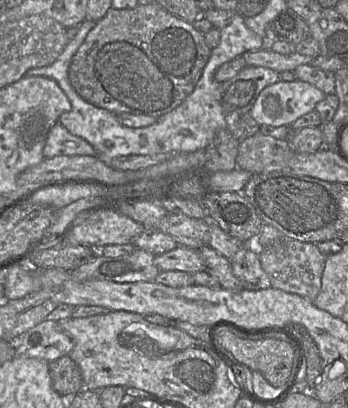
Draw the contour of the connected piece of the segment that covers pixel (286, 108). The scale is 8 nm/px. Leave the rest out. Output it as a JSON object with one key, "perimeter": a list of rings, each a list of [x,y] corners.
{"perimeter":[[[279,81],[260,92],[249,114],[260,126],[291,126],[298,118],[313,111],[325,96],[308,82]]]}

